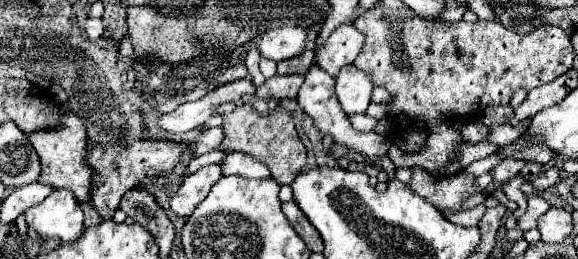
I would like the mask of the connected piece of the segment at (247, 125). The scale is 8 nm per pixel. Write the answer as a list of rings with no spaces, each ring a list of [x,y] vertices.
[[[239,105],[231,113],[225,115],[223,127],[225,127],[225,139],[219,149],[243,151],[243,153],[253,155],[255,159],[261,159],[271,169],[271,177],[279,185],[291,185],[293,179],[297,177],[297,173],[303,171],[307,155],[305,155],[303,143],[297,137],[291,113],[287,113],[283,109],[275,109],[271,115],[265,117],[265,115],[259,115],[249,105]]]

